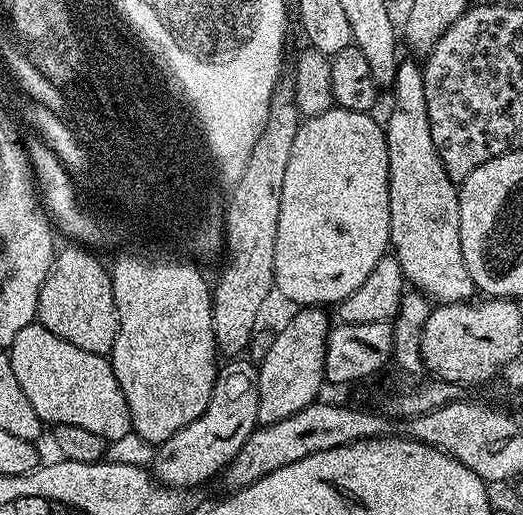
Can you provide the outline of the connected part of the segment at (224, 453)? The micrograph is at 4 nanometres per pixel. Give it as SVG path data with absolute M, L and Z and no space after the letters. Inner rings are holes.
M229 359L218 372L217 382L213 388L213 397L207 411L199 415L187 427L175 431L171 439L156 446L152 472L158 482L178 491L186 491L192 485L199 485L220 474L225 466L247 443L253 430L258 428L257 412L259 411L259 387L257 386L257 365L245 359Z

